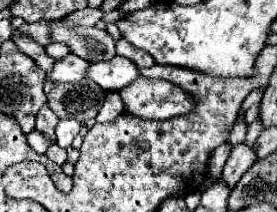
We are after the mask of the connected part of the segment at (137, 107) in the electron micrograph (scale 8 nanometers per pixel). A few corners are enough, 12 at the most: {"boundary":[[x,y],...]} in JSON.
{"boundary":[[139,77],[119,91],[127,113],[171,119],[195,109],[165,79]]}

